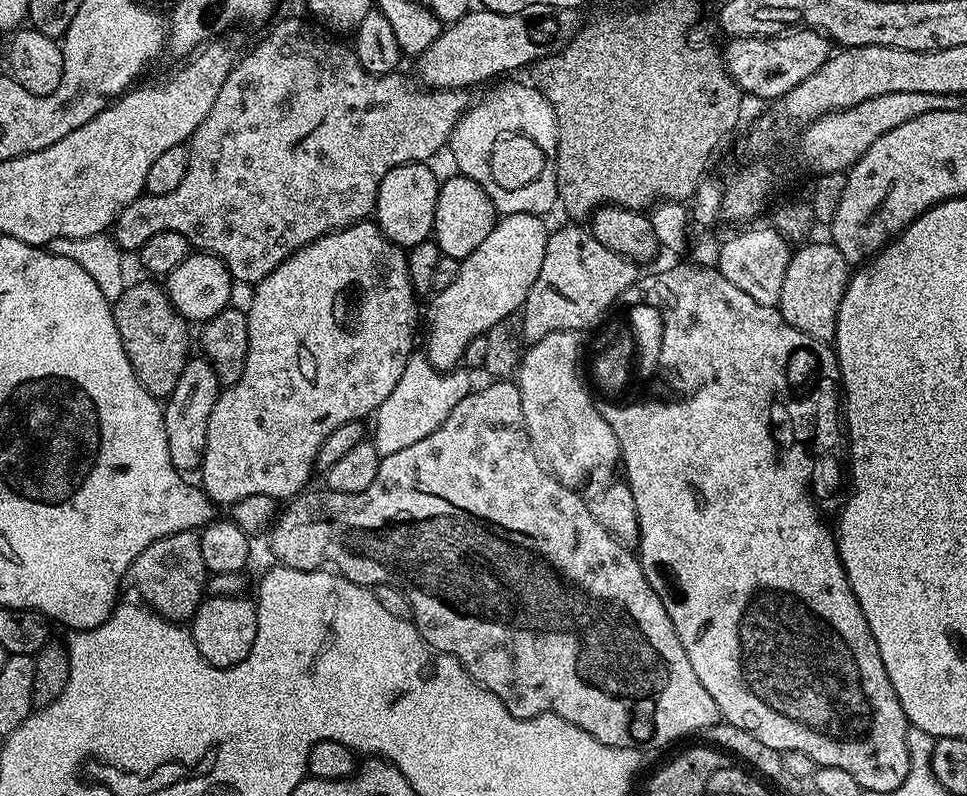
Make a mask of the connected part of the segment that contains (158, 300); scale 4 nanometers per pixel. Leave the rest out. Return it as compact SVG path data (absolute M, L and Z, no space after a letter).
M144 278L141 284L129 283L124 293L112 304L112 313L126 350L126 358L130 358L130 366L135 370L138 382L142 382L150 395L166 398L174 386L178 386L178 378L190 359L189 321L183 320L178 310L174 310L163 287L148 278Z

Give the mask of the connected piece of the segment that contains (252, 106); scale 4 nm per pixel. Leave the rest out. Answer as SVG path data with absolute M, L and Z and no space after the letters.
M277 19L275 23L271 25L272 29L268 32L268 37L257 46L253 52L248 52L239 57L236 63L233 64L230 74L226 78L226 82L222 82L222 90L218 90L218 98L214 98L214 106L210 106L210 114L206 114L206 118L202 118L202 122L198 126L198 130L194 130L192 139L187 141L186 147L188 149L188 165L186 166L186 178L182 178L182 183L179 184L178 190L174 190L170 194L165 196L149 196L147 194L139 196L134 202L130 202L130 206L126 206L126 210L122 210L122 214L117 218L116 223L112 225L110 232L116 241L116 245L120 247L125 253L132 252L132 254L139 253L140 247L146 242L150 242L150 238L154 238L154 234L162 234L163 232L173 232L174 234L182 234L182 238L186 238L189 245L193 249L209 252L211 256L217 256L225 266L228 268L228 273L232 276L233 281L239 282L240 280L247 286L255 286L259 284L262 278L266 278L266 274L270 274L275 270L281 262L286 258L290 258L295 254L297 248L306 246L310 242L314 242L318 238L327 236L329 232L338 232L342 228L349 228L351 224L358 224L367 221L369 217L373 215L376 207L376 191L378 186L382 182L382 178L386 178L386 174L390 174L390 170L394 170L398 166L403 164L419 164L421 162L431 161L431 156L439 150L440 147L447 145L452 139L452 128L458 123L460 117L468 111L470 107L470 99L468 100L469 93L464 90L449 90L447 88L425 88L419 83L407 80L406 77L400 76L401 74L393 74L390 76L372 76L369 72L365 71L364 67L358 62L355 51L351 47L343 48L340 44L335 44L332 39L327 35L319 36L310 25L304 20L280 20Z

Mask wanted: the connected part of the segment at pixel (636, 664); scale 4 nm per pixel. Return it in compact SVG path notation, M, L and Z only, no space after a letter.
M504 378L488 383L492 384L477 392L476 389L469 391L468 396L450 410L450 418L446 418L434 434L426 434L422 442L414 442L414 446L406 446L406 450L398 450L398 454L381 456L378 474L374 474L374 482L370 482L366 490L358 493L305 490L299 496L291 497L270 528L275 563L307 572L333 568L350 582L365 586L373 583L372 564L377 564L384 571L383 583L394 585L408 600L411 619L421 638L436 651L458 658L473 680L490 690L490 694L494 694L502 706L514 714L514 718L525 720L552 712L611 748L664 748L668 740L680 740L691 732L703 733L704 729L718 723L721 714L706 686L698 682L698 674L694 674L694 666L690 666L686 650L682 650L674 622L670 614L666 614L664 596L652 589L655 588L653 581L642 570L639 559L621 546L605 528L598 526L584 496L576 493L579 491L575 487L556 479L542 463L528 439L528 430L520 413L522 398L519 387Z

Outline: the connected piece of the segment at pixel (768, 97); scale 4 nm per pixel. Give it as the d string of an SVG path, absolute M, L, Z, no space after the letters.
M800 26L795 30L785 32L788 32L785 36L761 34L759 36L738 36L727 41L728 45L722 48L724 68L741 93L748 95L749 92L750 95L764 100L763 102L778 100L781 96L785 96L791 88L798 86L798 82L810 78L810 74L814 74L814 70L818 70L818 66L826 63L834 51L828 37L814 28Z

